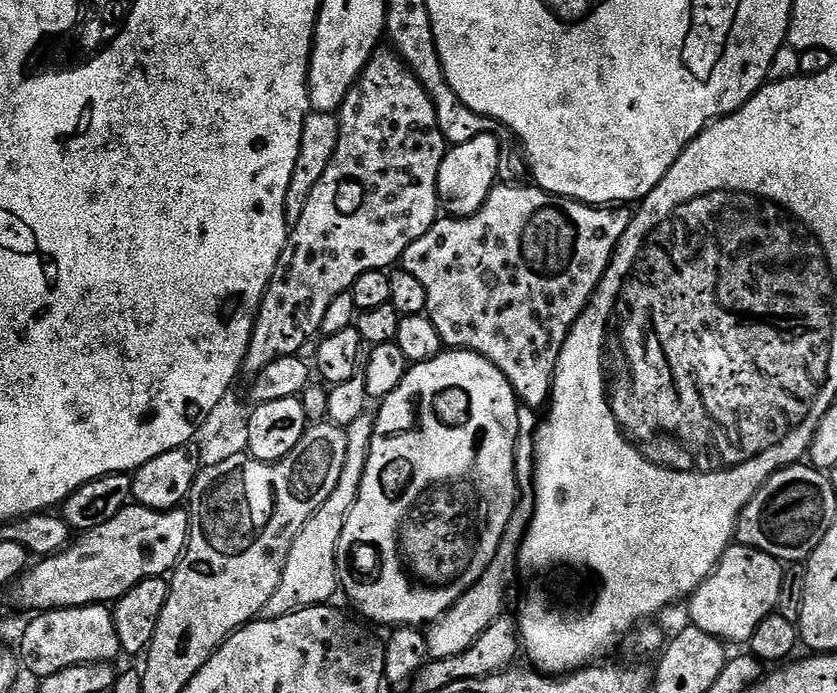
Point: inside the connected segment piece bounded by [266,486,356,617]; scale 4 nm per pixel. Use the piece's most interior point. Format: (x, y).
(309, 579)

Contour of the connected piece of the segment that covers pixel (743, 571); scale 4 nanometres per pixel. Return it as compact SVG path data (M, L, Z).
M739 542L733 543L725 550L715 572L692 593L691 623L698 630L717 636L719 640L733 640L736 644L747 645L765 618L781 607L784 568L781 561L775 560L762 550Z

